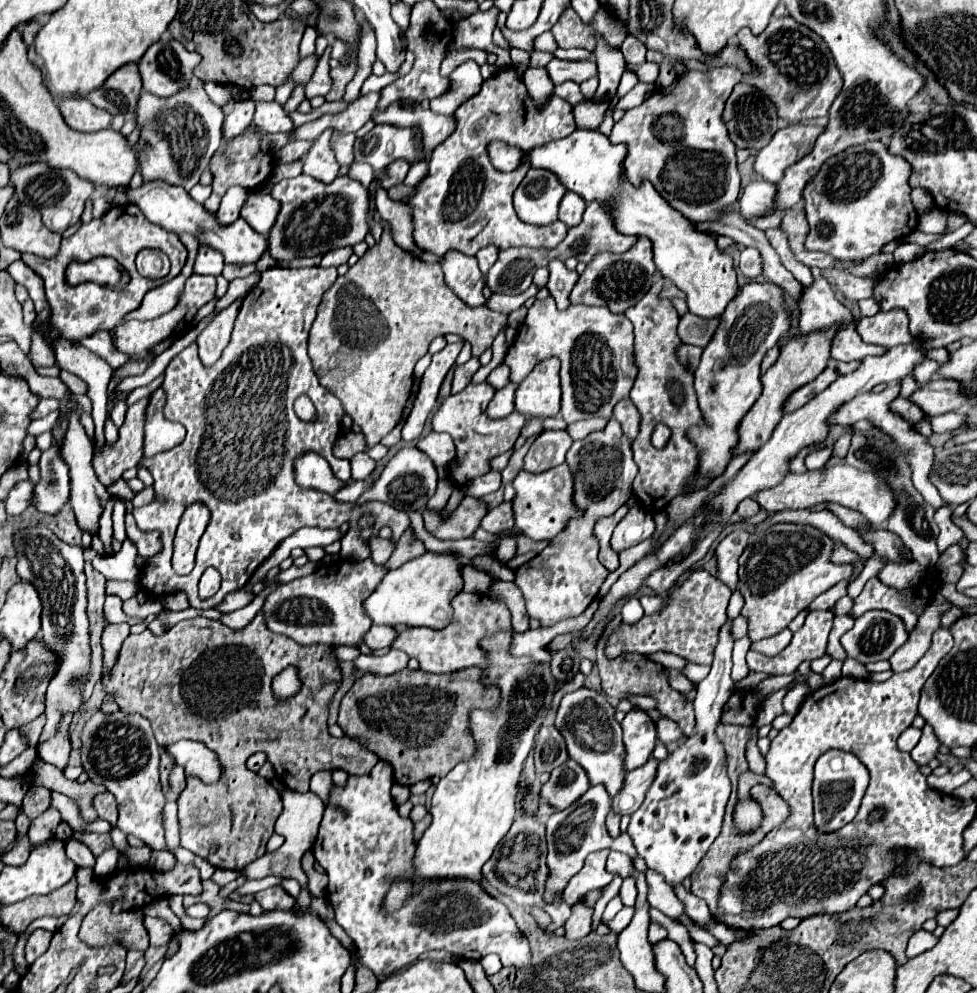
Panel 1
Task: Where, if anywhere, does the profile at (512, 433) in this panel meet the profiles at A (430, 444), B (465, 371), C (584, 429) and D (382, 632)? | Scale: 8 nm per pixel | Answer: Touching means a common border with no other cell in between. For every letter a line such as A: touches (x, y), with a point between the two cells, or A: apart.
A: touches (452, 442)
B: touches (461, 390)
C: apart
D: apart

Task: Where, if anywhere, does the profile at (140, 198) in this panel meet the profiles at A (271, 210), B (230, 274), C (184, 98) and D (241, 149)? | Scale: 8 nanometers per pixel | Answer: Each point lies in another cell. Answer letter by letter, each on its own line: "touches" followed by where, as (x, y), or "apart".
A: touches (252, 227)
B: touches (239, 264)
C: touches (167, 183)
D: touches (208, 209)

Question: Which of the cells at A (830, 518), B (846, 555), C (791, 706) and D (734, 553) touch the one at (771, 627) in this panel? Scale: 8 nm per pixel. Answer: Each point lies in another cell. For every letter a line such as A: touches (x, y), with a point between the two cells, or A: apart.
A: touches (808, 524)
B: touches (841, 562)
C: apart
D: touches (738, 561)

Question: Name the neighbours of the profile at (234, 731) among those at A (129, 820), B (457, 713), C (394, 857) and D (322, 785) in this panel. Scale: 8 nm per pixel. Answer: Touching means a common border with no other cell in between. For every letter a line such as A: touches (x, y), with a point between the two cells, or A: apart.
A: touches (150, 726)
B: touches (364, 744)
C: touches (364, 773)
D: touches (314, 773)

